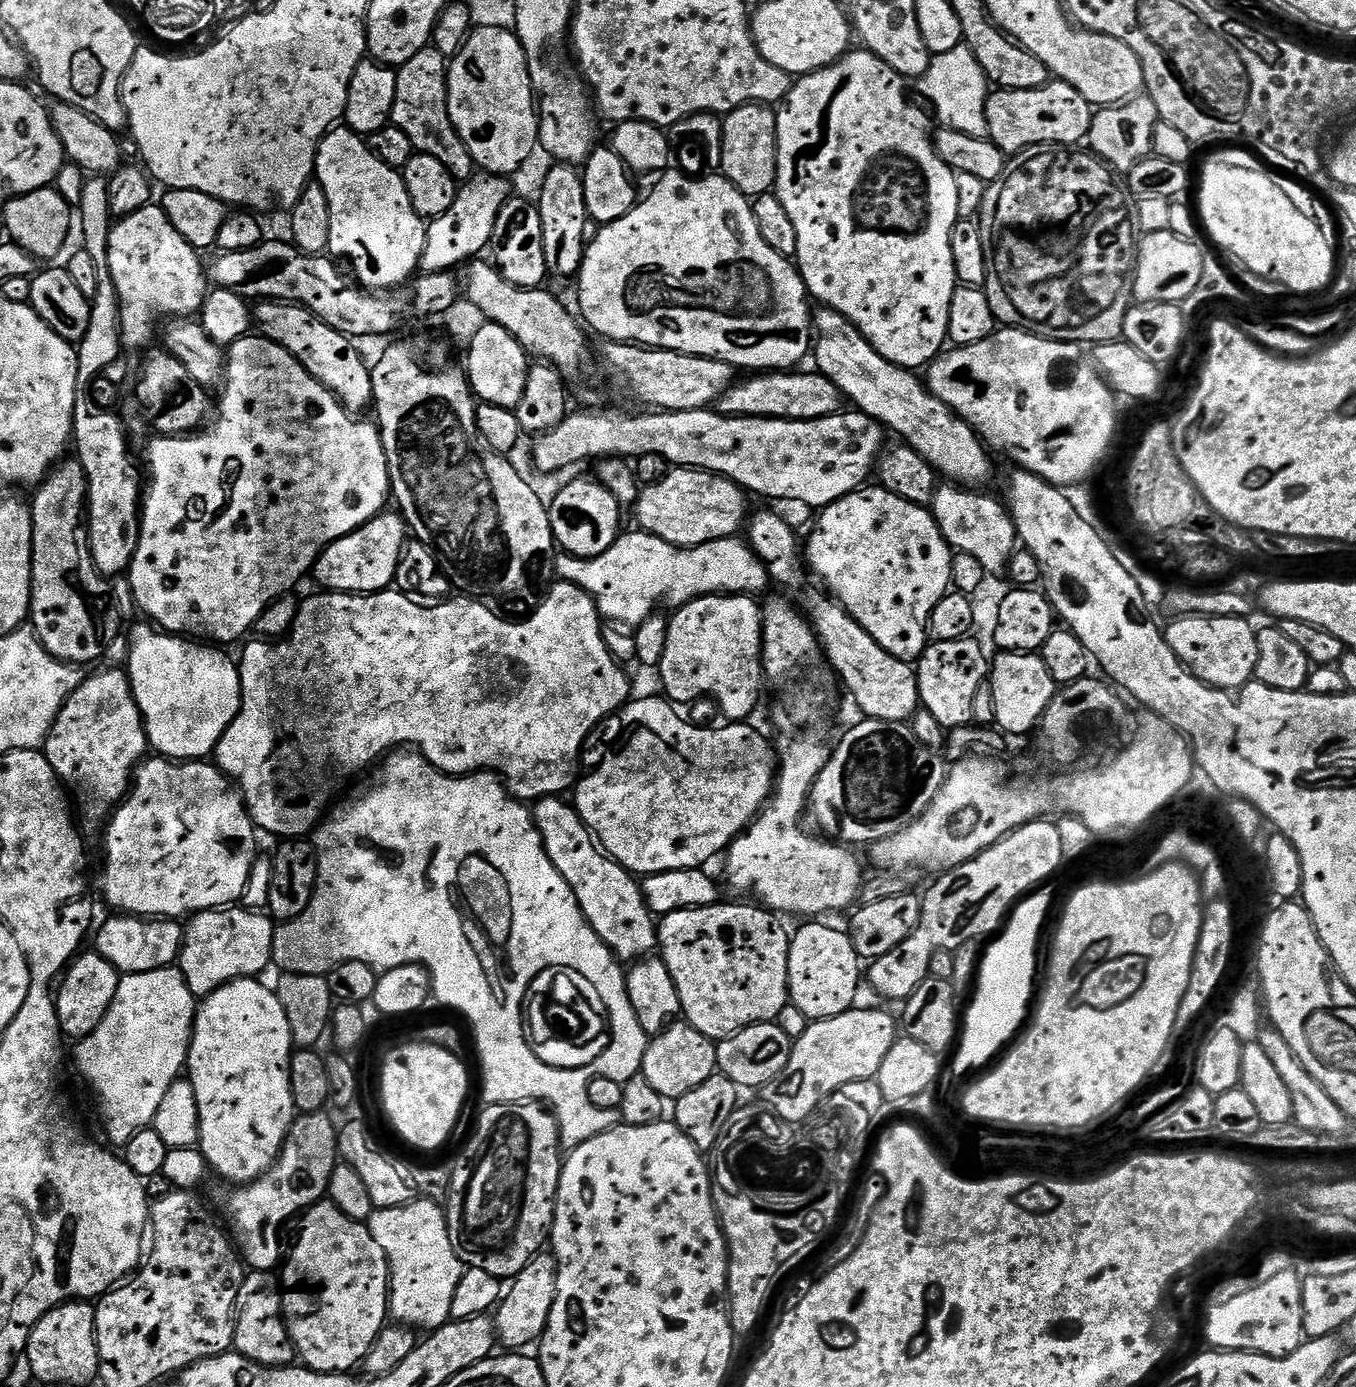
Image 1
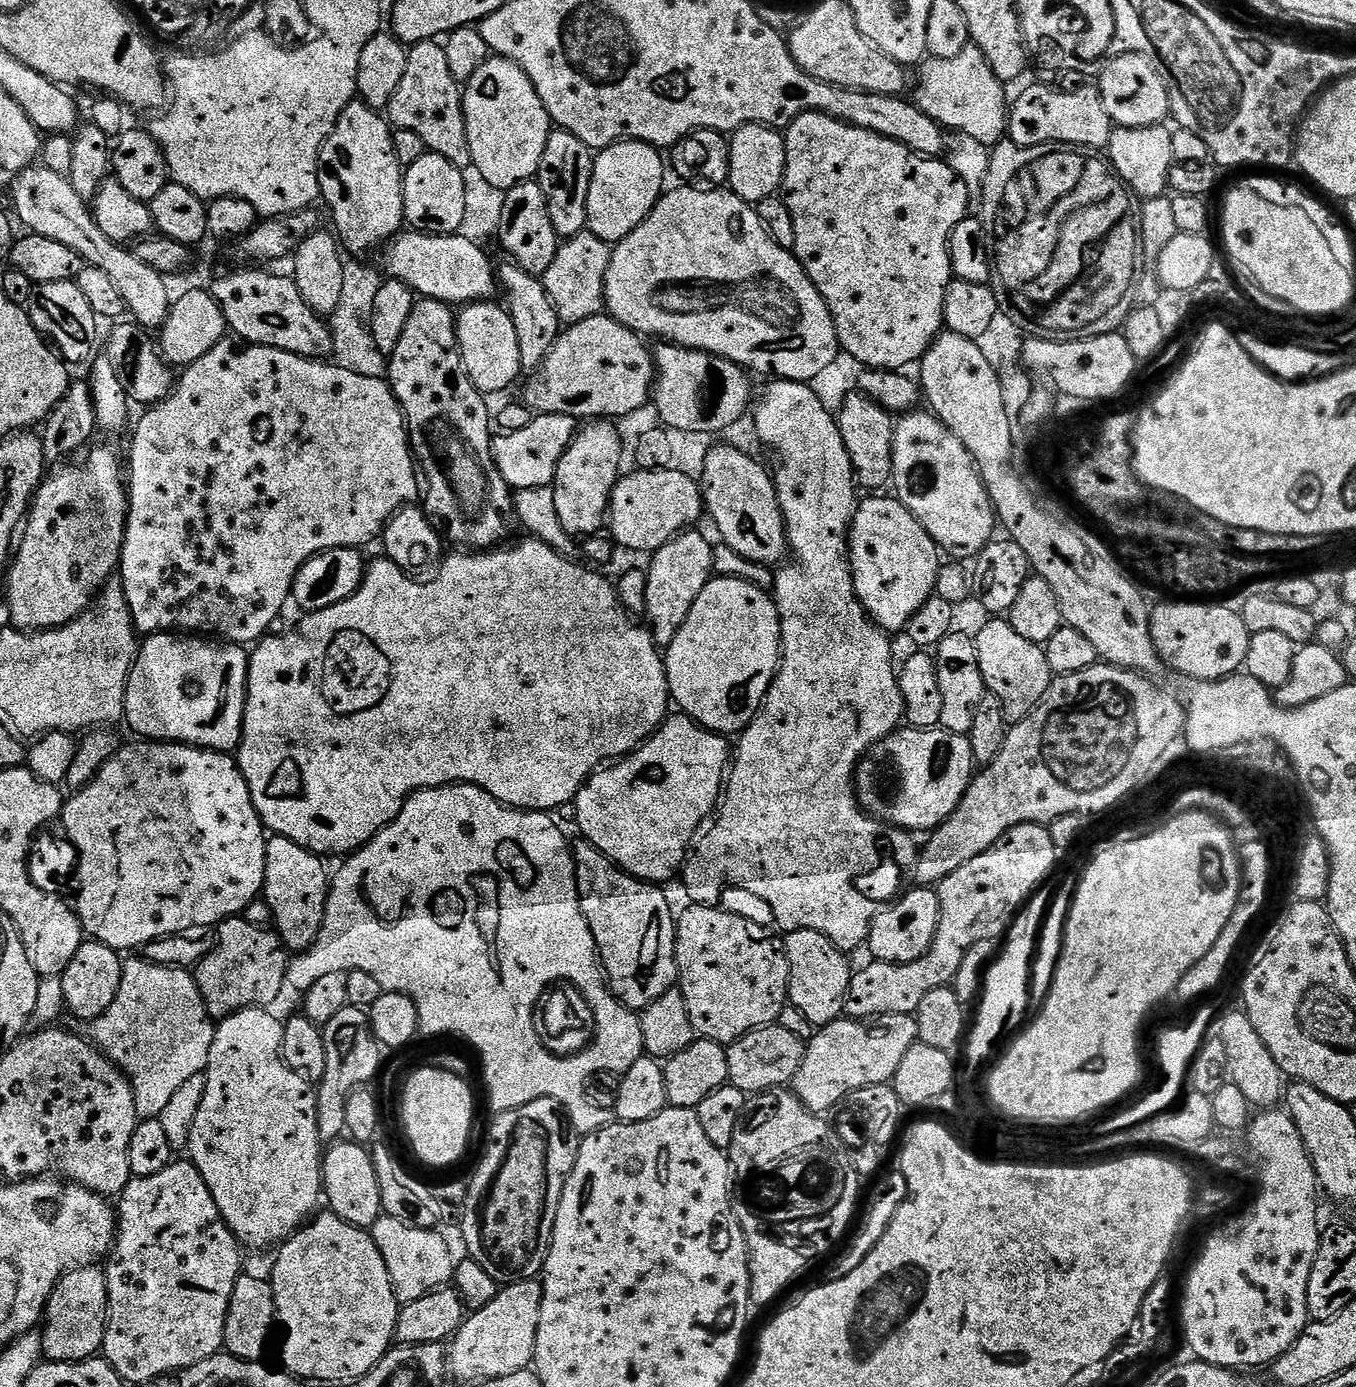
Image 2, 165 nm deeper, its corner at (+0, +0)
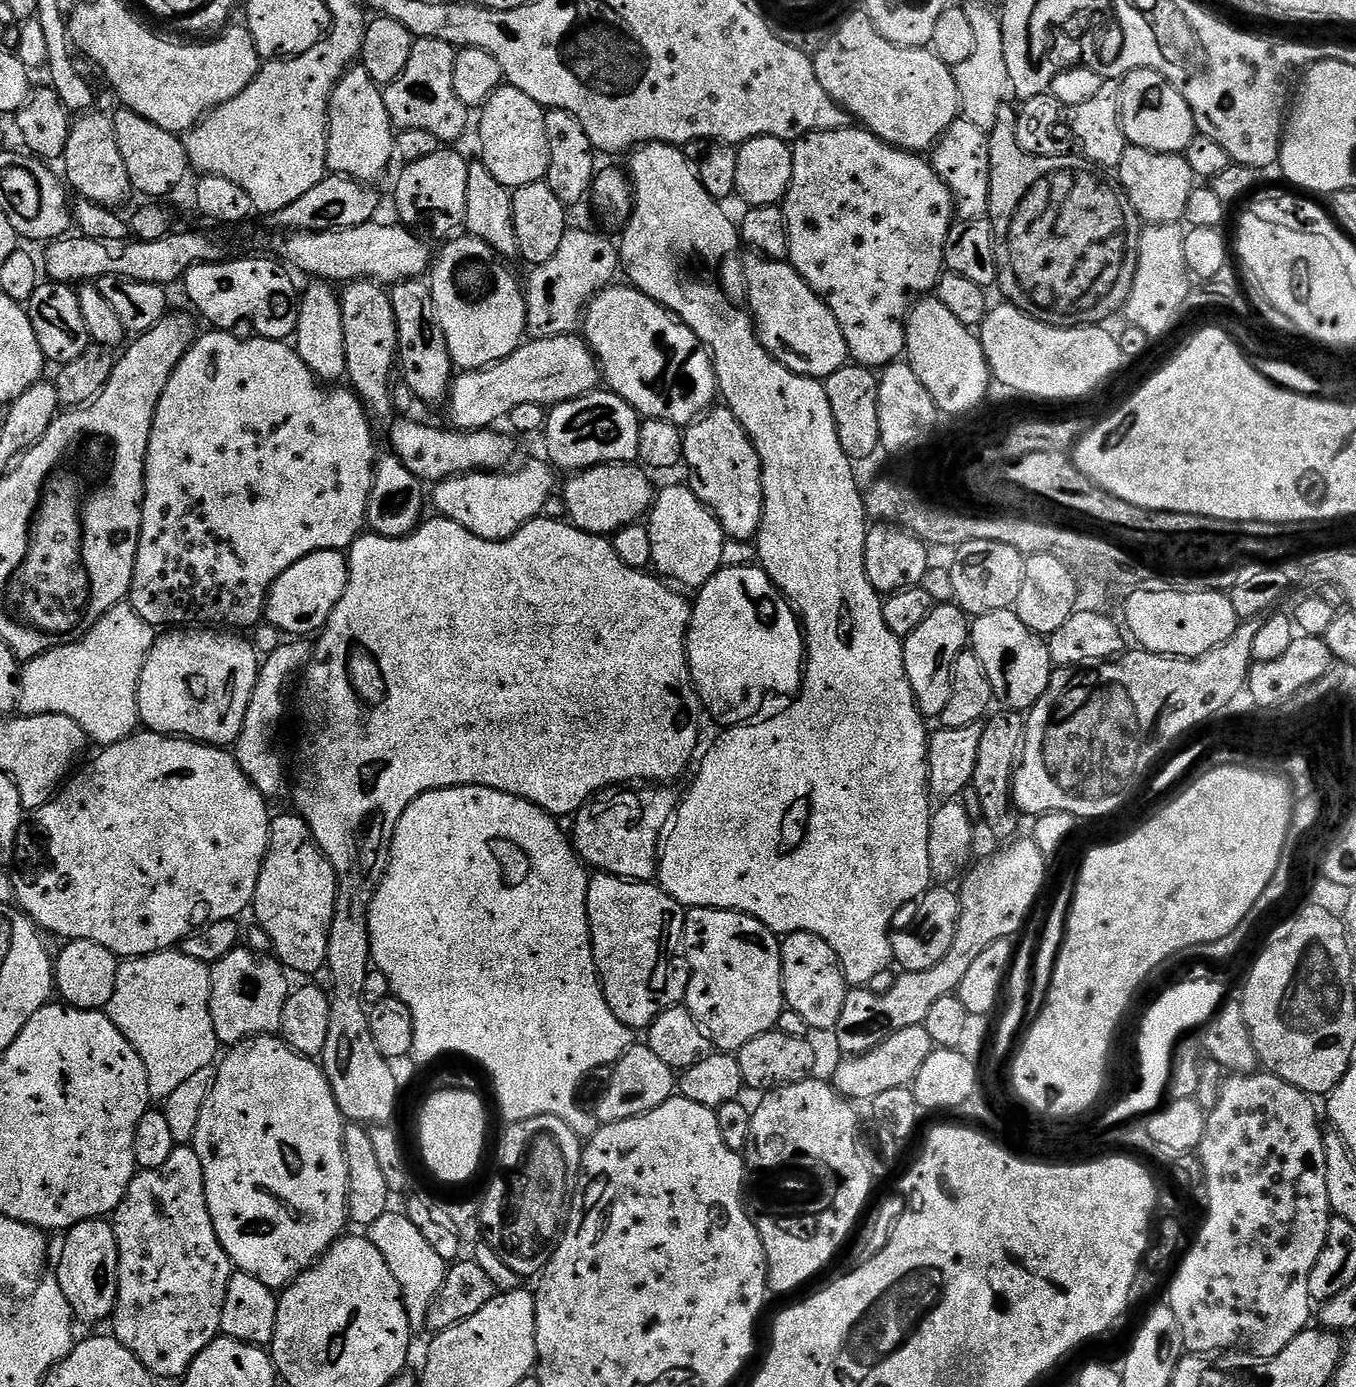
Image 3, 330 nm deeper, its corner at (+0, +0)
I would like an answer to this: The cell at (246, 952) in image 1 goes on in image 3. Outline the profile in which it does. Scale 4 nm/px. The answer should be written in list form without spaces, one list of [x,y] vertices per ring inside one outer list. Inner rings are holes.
[[[237,946],[226,958],[211,965],[212,993],[210,1018],[221,1045],[231,1046],[249,1040],[251,1036],[267,1036],[280,1031],[282,1010],[290,991],[289,973],[279,960],[268,954]]]

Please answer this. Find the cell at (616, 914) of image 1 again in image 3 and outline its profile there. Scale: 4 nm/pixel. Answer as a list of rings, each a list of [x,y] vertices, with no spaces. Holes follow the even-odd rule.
[[[596,872],[588,882],[588,925],[590,926],[590,934],[592,935],[592,953],[594,954],[594,962],[596,963],[596,972],[600,976],[600,985],[604,987],[604,997],[610,1006],[610,1010],[614,1010],[614,1018],[618,1018],[618,1022],[625,1024],[627,1028],[633,1030],[646,1030],[654,1022],[654,1018],[660,1012],[664,1012],[667,1008],[677,1007],[687,997],[688,994],[688,977],[690,975],[690,964],[687,959],[684,960],[680,956],[676,956],[680,952],[680,944],[685,943],[684,939],[684,918],[686,912],[680,903],[670,894],[666,894],[663,888],[652,882],[637,882],[634,880],[623,880],[621,876],[612,876],[608,872]]]

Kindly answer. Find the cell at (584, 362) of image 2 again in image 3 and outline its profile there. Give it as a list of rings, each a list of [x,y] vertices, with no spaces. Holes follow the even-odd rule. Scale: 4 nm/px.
[[[579,335],[555,336],[541,340],[529,339],[521,343],[514,354],[504,360],[492,364],[489,368],[480,368],[476,372],[461,371],[453,379],[450,395],[446,401],[446,409],[452,415],[452,420],[460,430],[488,430],[493,427],[495,420],[503,421],[514,410],[514,406],[522,406],[522,402],[534,402],[551,406],[570,402],[574,398],[582,398],[586,394],[597,391],[601,383],[600,365],[596,363],[587,340]]]

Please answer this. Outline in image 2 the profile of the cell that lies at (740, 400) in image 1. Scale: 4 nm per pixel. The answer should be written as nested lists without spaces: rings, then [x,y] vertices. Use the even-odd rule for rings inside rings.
[[[660,342],[657,345],[657,348],[654,348],[656,362],[654,404],[656,400],[656,412],[660,415],[661,420],[659,423],[665,429],[671,430],[673,433],[724,432],[727,428],[734,427],[744,415],[744,419],[749,415],[754,404],[754,392],[752,396],[752,384],[748,381],[749,373],[739,364],[709,352],[683,348],[671,342]]]

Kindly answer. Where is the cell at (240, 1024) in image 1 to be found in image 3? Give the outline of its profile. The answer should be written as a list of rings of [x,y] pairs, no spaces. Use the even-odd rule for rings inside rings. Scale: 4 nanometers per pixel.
[[[279,1035],[251,1036],[249,1040],[231,1045],[223,1056],[216,1068],[216,1081],[212,1084],[212,1092],[202,1106],[202,1114],[198,1118],[198,1130],[194,1130],[194,1138],[190,1147],[198,1154],[198,1162],[202,1162],[202,1174],[206,1186],[206,1206],[214,1222],[214,1234],[218,1234],[218,1242],[222,1242],[222,1250],[226,1250],[226,1254],[232,1260],[233,1269],[258,1278],[262,1286],[273,1290],[283,1290],[301,1272],[312,1267],[333,1242],[345,1235],[347,1228],[344,1227],[349,1227],[348,1167],[344,1153],[346,1121],[344,1115],[338,1110],[338,1102],[334,1098],[323,1067],[315,1059],[301,1056],[289,1044],[285,1044]]]

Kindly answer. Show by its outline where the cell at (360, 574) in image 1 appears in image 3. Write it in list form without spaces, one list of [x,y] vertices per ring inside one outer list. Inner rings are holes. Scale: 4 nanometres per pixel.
[[[343,551],[339,552],[315,552],[290,566],[273,582],[272,587],[268,589],[268,597],[264,603],[264,620],[272,623],[280,632],[289,632],[292,638],[308,638],[308,635],[319,633],[324,625],[328,623],[330,614],[334,606],[342,598],[346,590],[348,581],[348,558]]]

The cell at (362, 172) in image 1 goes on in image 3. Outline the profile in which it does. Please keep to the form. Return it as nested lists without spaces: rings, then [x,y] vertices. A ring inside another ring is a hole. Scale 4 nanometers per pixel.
[[[353,66],[334,86],[328,103],[328,172],[350,180],[376,182],[394,160],[394,129],[386,110],[381,85],[366,74],[363,66]]]

